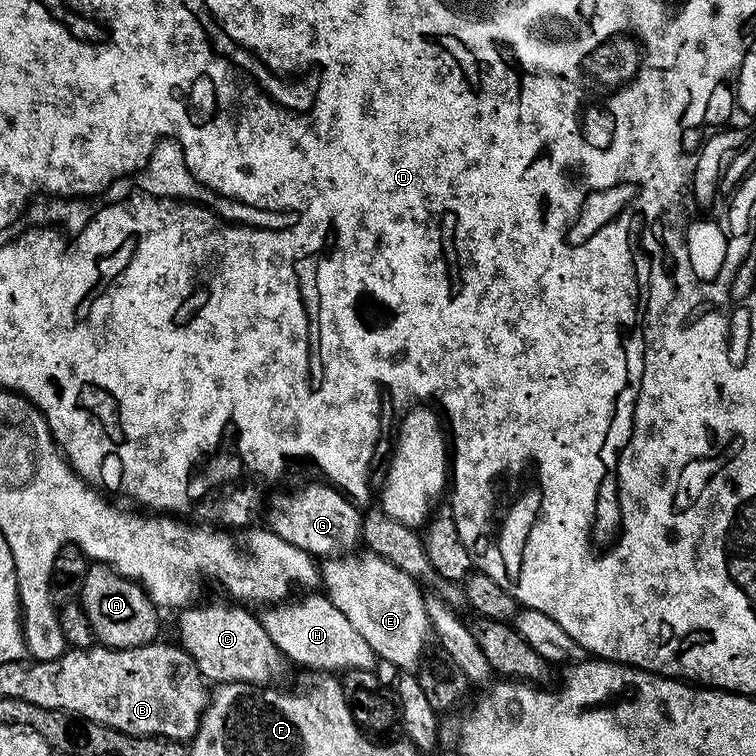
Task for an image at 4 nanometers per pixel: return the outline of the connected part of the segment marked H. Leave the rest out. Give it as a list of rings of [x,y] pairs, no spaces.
[[[304,594],[301,600],[292,598],[287,602],[265,607],[259,613],[260,625],[264,627],[266,634],[270,634],[270,642],[274,642],[274,646],[278,646],[278,650],[291,663],[293,660],[294,663],[302,664],[306,668],[320,668],[316,670],[324,674],[343,674],[349,670],[361,673],[375,669],[378,657],[370,642],[366,642],[366,638],[362,638],[362,634],[358,634],[358,630],[350,626],[346,614],[342,614],[342,610],[338,610],[338,606],[334,606],[327,595],[312,595],[316,594]]]

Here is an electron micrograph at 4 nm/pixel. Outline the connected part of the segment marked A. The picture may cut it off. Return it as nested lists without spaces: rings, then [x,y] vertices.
[[[89,563],[78,604],[86,618],[90,618],[97,641],[108,648],[140,647],[159,637],[156,635],[160,632],[161,609],[156,607],[141,584],[127,580],[107,564]]]

